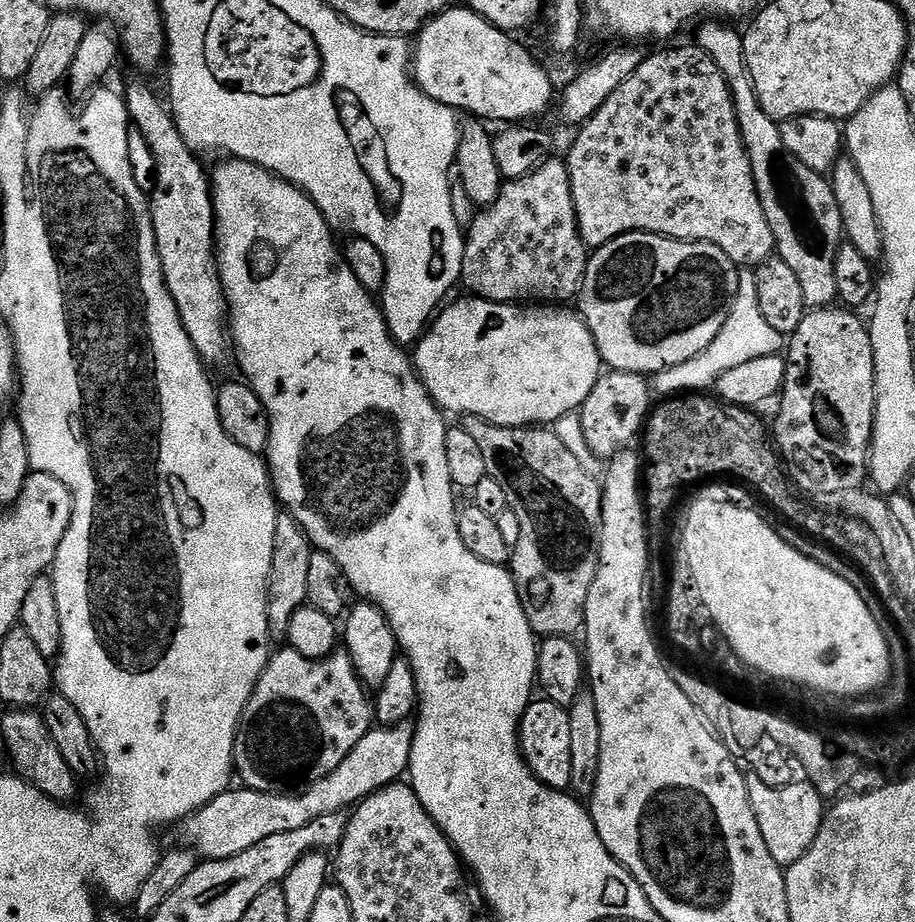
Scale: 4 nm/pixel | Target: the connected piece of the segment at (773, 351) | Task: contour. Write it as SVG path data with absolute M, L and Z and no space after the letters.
M744 270L740 273L738 282L738 294L734 298L734 306L726 318L726 326L718 330L718 338L702 350L690 362L682 362L673 368L667 368L664 372L657 372L651 377L650 387L657 397L672 398L677 394L696 394L701 390L708 390L715 385L716 380L726 370L734 370L734 366L742 366L754 358L766 358L777 355L785 347L785 337L770 322L766 322L762 310L758 310L758 286L756 274L752 270Z

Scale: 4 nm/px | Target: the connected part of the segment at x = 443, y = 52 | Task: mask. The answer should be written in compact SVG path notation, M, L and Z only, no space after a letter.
M457 6L420 29L410 56L410 71L416 85L434 102L468 112L464 114L469 117L485 122L532 122L551 104L553 107L552 80L516 40L515 35L498 30L466 6Z

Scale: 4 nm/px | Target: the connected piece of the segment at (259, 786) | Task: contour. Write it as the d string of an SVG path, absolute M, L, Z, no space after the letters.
M284 646L281 652L273 651L269 655L268 664L242 714L240 728L236 731L234 768L239 779L241 776L244 779L241 781L256 792L291 794L338 770L346 754L350 754L373 727L373 697L361 684L347 651L337 650L323 660L312 660L298 654L291 646Z

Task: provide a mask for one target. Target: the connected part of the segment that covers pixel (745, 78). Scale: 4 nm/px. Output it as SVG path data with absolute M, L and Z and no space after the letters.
M712 18L701 23L696 32L695 47L701 48L710 58L714 58L714 66L722 70L722 78L726 78L726 86L730 86L734 98L734 114L738 118L738 130L742 134L742 142L746 146L746 154L750 158L750 166L754 174L754 186L758 190L758 198L762 202L762 210L766 210L766 222L770 222L770 234L774 234L776 243L775 255L790 270L794 270L798 282L802 285L802 298L809 309L821 306L832 306L837 303L836 291L838 286L834 283L834 258L836 249L845 239L842 226L842 210L838 210L838 202L834 198L832 181L825 173L811 173L812 184L804 184L800 192L804 195L804 204L812 215L814 223L820 227L824 235L825 252L811 252L804 245L796 224L792 221L790 213L784 209L780 196L776 193L776 184L772 181L772 159L784 152L784 143L777 120L770 118L766 110L762 110L762 102L758 102L758 94L754 90L754 82L750 78L750 70L746 66L746 50L741 29L731 28L731 23L721 22Z

